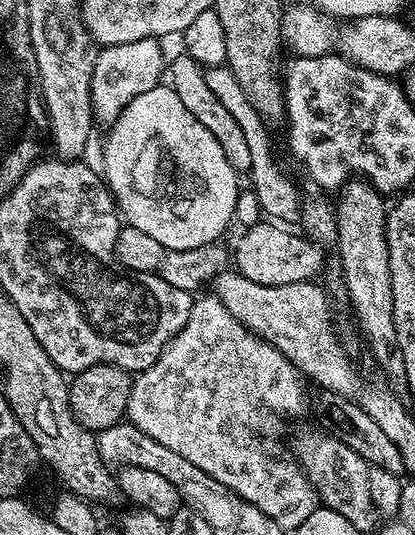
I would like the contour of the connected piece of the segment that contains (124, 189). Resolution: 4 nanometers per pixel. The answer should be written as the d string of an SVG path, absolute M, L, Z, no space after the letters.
M169 85L152 87L138 99L130 101L108 131L105 152L107 184L128 226L147 233L147 237L155 237L166 251L195 249L222 238L221 227L227 226L237 211L238 174L225 159L215 137L191 113L187 113Z

